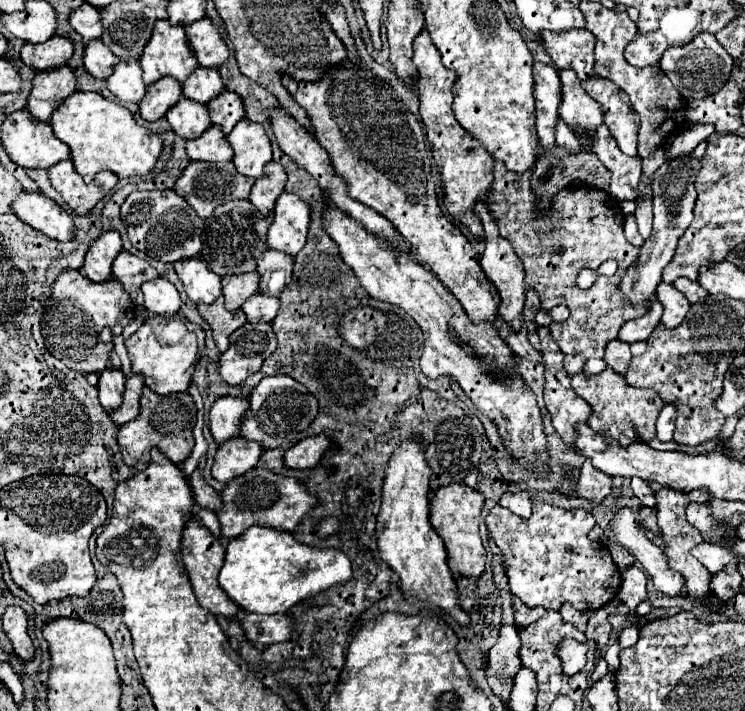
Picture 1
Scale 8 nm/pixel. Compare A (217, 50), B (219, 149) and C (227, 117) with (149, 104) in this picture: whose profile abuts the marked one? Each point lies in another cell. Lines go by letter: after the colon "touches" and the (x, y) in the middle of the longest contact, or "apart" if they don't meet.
A: apart
B: apart
C: apart

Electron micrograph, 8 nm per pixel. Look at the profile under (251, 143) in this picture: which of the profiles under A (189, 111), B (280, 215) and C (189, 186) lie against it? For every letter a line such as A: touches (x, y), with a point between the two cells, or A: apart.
A: apart
B: apart
C: touches (239, 171)

